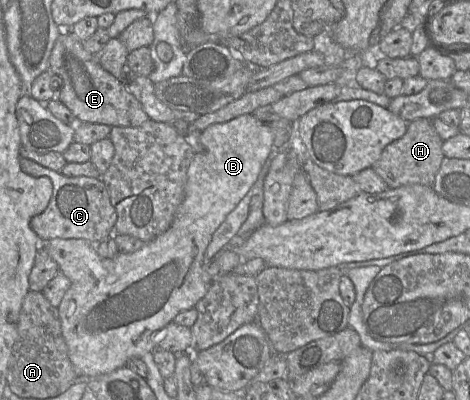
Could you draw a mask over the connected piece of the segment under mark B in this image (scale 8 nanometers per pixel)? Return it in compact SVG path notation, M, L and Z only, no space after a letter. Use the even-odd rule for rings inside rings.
M253 114L212 124L200 132L199 139L204 151L195 153L188 167L184 199L172 225L154 240L145 242L141 249L132 253L119 252L113 258L103 258L94 250L91 242L85 239L54 238L42 241L42 247L71 282L58 311L68 355L80 378L91 379L113 372L126 366L130 359L153 352L157 348L155 339L174 321L176 315L195 308L214 279L204 270L204 257L215 231L247 195L266 160L275 150L271 128Z

